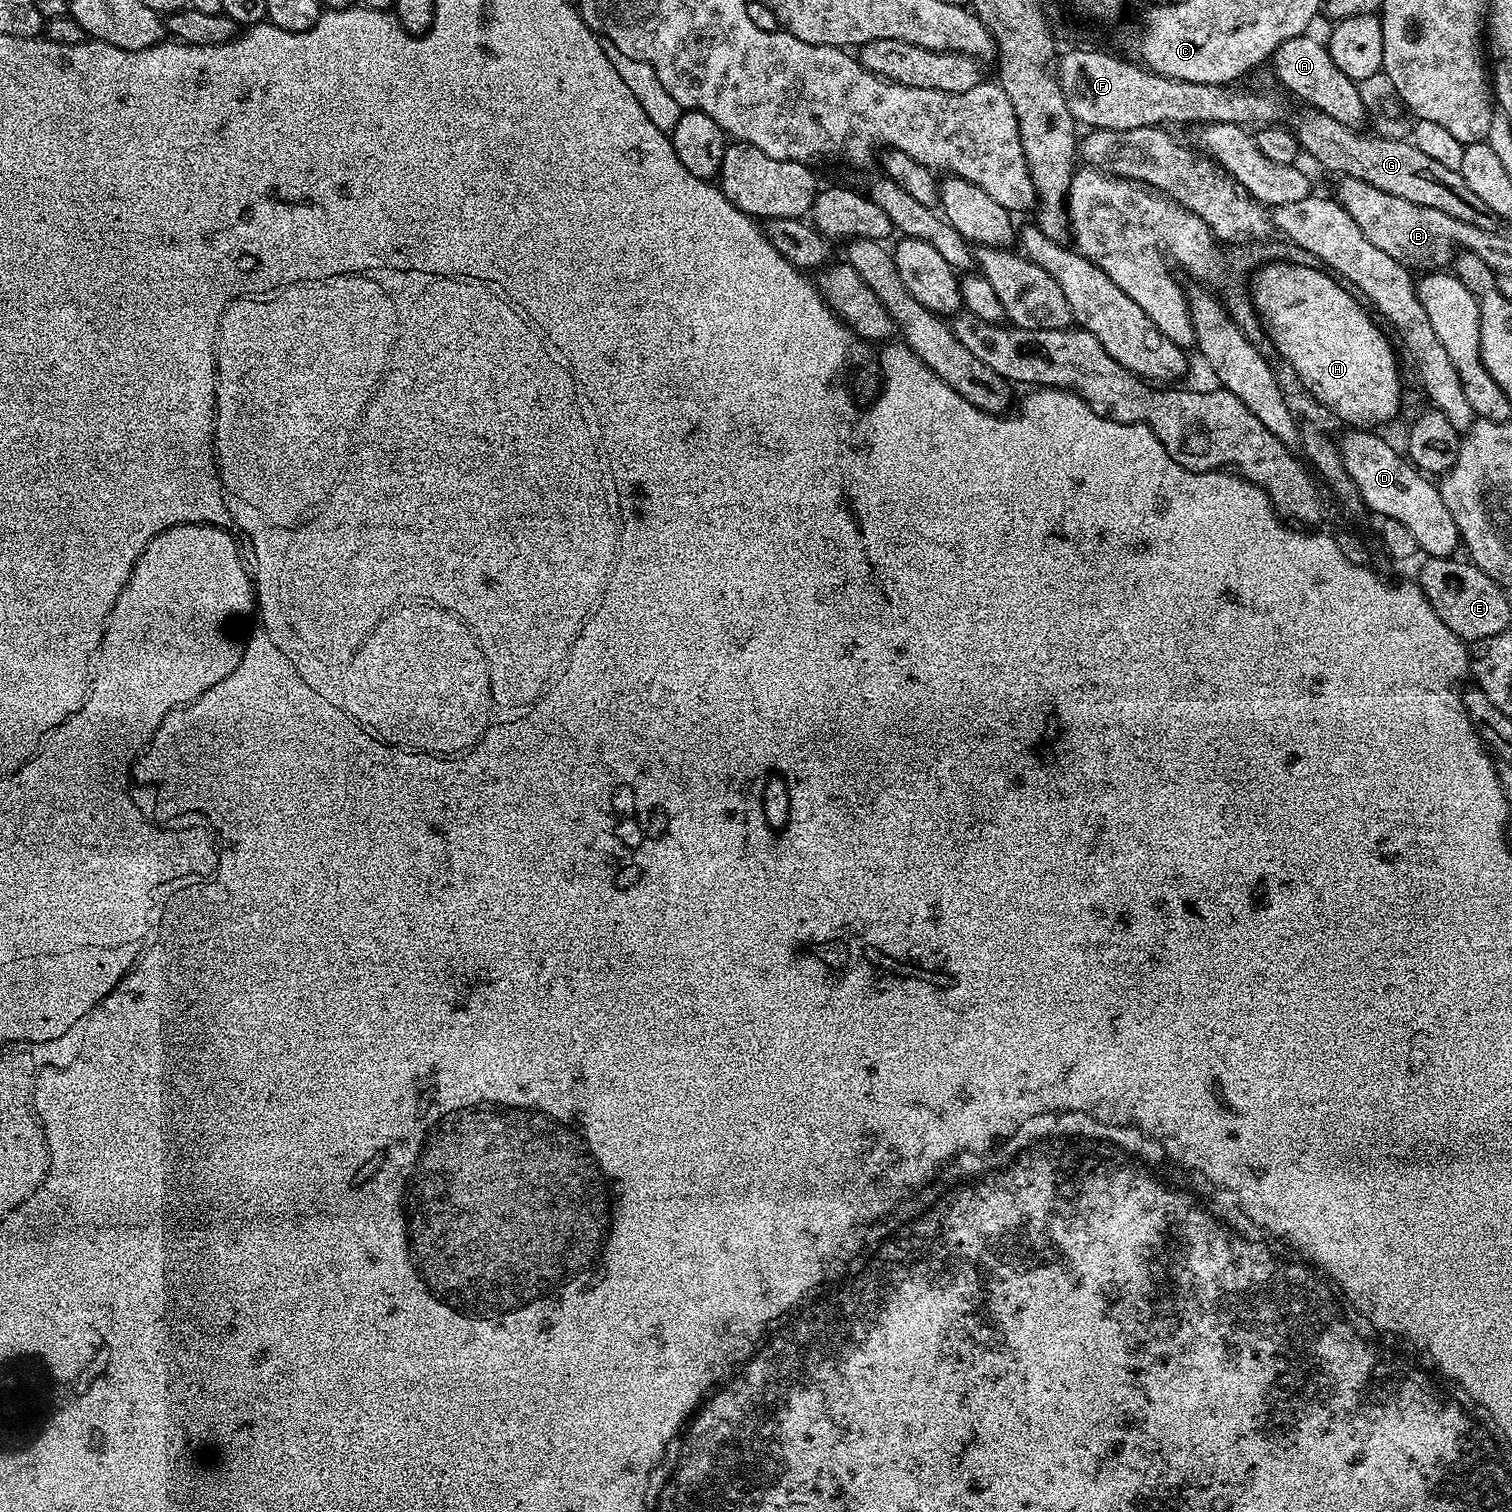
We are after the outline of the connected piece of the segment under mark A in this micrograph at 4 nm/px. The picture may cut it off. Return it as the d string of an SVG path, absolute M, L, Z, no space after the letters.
M1305 34L1298 38L1290 38L1278 46L1276 55L1270 61L1271 67L1276 67L1276 76L1280 84L1288 92L1293 92L1310 108L1316 108L1322 114L1330 114L1337 122L1357 129L1361 127L1366 114L1366 107L1359 93L1359 83L1351 80L1338 66L1334 66L1334 58L1330 58L1327 47Z

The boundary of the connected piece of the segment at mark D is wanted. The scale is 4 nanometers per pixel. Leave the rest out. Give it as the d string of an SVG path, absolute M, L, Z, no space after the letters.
M1348 430L1338 440L1338 451L1344 461L1346 474L1354 478L1358 494L1364 500L1365 509L1376 512L1377 517L1395 518L1414 533L1420 552L1425 557L1451 557L1457 547L1461 547L1460 531L1454 522L1454 514L1446 510L1442 494L1435 483L1432 484L1425 473L1417 470L1403 455L1400 456L1372 430Z

